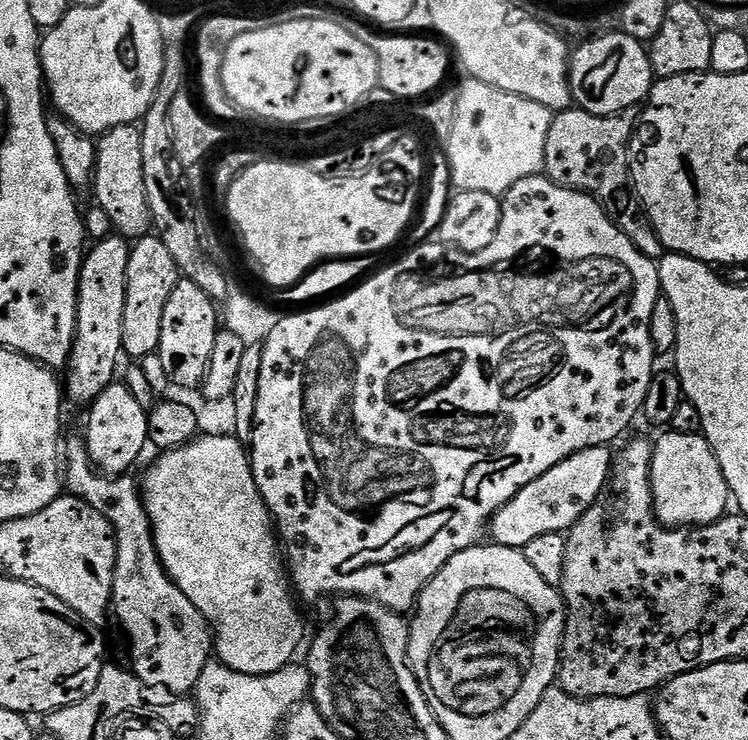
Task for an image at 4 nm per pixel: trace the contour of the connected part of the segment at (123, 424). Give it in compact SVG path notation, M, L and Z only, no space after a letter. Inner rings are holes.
M114 382L98 394L98 398L92 401L88 412L88 429L82 433L84 447L88 450L88 456L92 460L92 465L105 476L123 476L131 473L132 467L136 464L136 459L143 454L144 448L149 447L148 442L148 414L149 409L130 394L127 384L123 382Z

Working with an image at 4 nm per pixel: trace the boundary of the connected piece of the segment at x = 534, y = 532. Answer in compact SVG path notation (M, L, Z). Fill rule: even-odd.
M608 446L583 448L570 458L558 462L542 478L522 486L510 502L503 504L490 521L491 543L501 544L504 548L523 549L526 542L542 538L542 534L564 534L580 521L582 514L590 510L605 495L612 476L614 452Z

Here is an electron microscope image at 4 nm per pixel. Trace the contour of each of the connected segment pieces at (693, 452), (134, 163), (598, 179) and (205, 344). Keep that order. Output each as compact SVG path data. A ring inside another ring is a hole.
M671 430L661 432L664 433L660 437L655 437L648 469L648 480L652 484L652 506L656 510L657 520L666 528L701 528L715 520L723 520L730 508L730 493L722 466L712 447L700 434L678 434Z
M119 124L96 140L94 200L109 215L113 229L129 242L138 241L153 231L146 181L142 172L140 131L136 124Z
M573 106L553 115L550 134L546 134L546 158L543 175L563 188L585 192L595 200L609 202L624 187L629 187L628 143L638 123L636 108L627 108L613 116L590 114Z
M182 278L176 283L170 302L166 302L166 314L162 314L162 338L158 353L169 385L196 389L203 385L218 331L216 316L218 320L217 305L193 281Z

